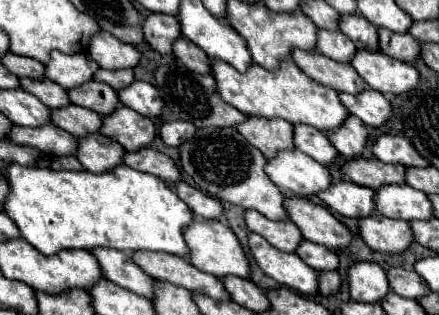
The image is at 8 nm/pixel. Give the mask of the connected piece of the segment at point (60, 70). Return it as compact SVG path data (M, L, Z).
M51 53L51 65L47 69L47 79L59 83L63 89L71 91L75 87L81 87L83 83L91 81L99 65L91 61L89 53L79 55L65 55L65 53Z

